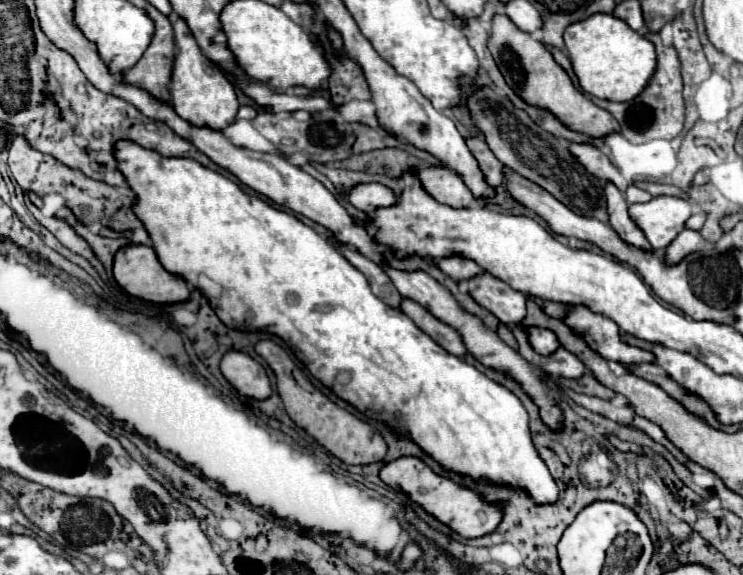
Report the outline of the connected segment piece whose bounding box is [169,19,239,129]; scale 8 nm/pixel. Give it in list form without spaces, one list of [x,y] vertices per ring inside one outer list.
[[[175,19],[175,63],[171,77],[171,105],[179,117],[193,125],[207,125],[213,129],[225,129],[237,115],[239,101],[235,87],[223,75],[219,67],[215,67],[197,47],[187,23],[183,19]]]

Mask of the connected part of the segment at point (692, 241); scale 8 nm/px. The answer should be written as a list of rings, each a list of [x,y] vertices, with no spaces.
[[[683,229],[673,241],[671,245],[665,249],[665,259],[667,263],[679,263],[685,255],[693,253],[693,251],[701,251],[705,247],[705,239],[699,231],[693,229]]]

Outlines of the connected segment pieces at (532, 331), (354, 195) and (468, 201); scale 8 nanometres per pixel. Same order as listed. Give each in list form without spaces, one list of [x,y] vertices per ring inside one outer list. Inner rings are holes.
[[[527,327],[527,331],[529,331],[529,341],[539,355],[551,355],[559,349],[559,341],[555,339],[555,335],[551,335],[551,331],[539,327]]]
[[[361,183],[361,185],[355,185],[349,193],[347,193],[347,201],[365,211],[367,215],[373,215],[379,207],[391,207],[397,203],[397,197],[395,193],[381,185],[381,183]]]
[[[427,167],[419,171],[419,179],[427,193],[449,207],[471,207],[473,195],[463,183],[463,179],[449,167]]]

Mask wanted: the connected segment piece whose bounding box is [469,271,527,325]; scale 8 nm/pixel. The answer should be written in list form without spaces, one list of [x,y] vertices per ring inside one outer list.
[[[487,271],[469,279],[469,293],[479,305],[489,309],[505,325],[521,323],[527,313],[525,293],[511,289],[505,281],[495,279]]]

